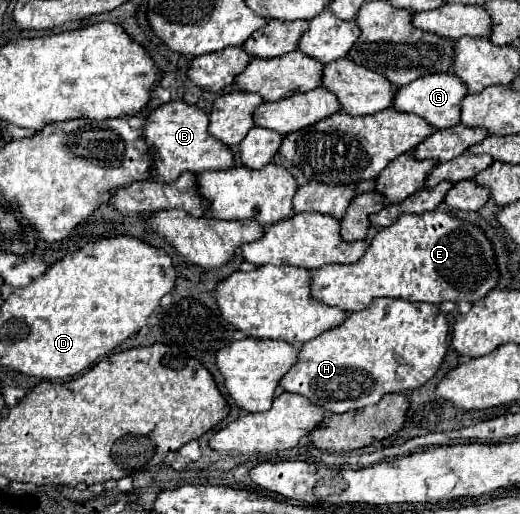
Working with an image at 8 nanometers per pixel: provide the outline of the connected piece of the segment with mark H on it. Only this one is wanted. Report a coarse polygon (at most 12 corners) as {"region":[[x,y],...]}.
{"region":[[375,299],[281,387],[333,413],[433,379],[447,315]]}

